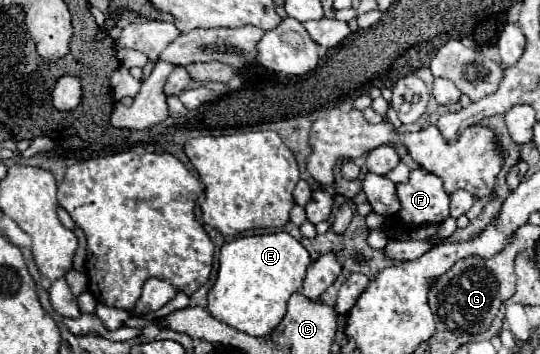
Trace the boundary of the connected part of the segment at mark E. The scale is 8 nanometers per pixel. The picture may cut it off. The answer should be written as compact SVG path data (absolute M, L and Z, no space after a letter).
M280 231L228 241L222 245L218 261L216 283L208 293L210 315L242 333L264 337L286 315L290 295L300 291L310 255L298 239Z

